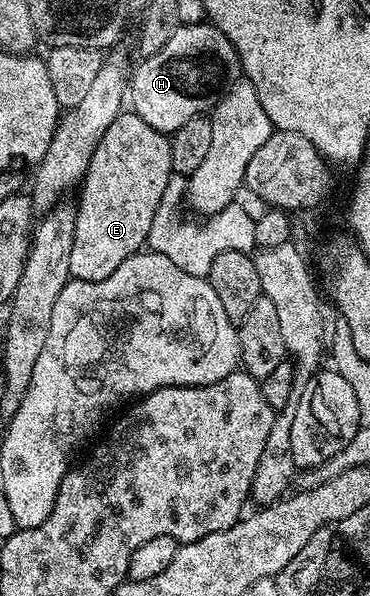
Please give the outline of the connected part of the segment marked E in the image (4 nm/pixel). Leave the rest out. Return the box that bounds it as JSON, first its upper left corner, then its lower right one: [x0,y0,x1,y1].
[70,112,174,282]

